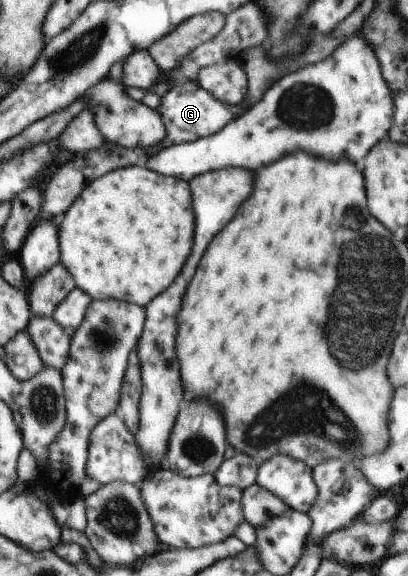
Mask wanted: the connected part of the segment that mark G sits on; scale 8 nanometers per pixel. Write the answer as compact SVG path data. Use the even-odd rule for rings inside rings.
M190 80L174 86L166 95L163 95L157 112L164 119L164 124L168 129L165 141L171 146L172 144L184 144L214 135L228 122L232 122L244 114L246 110L249 110L249 107L246 107L244 102L236 105L227 104L225 101L220 101L214 97L197 80Z

